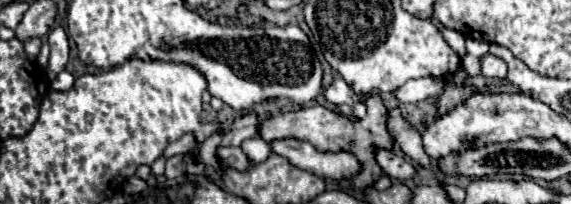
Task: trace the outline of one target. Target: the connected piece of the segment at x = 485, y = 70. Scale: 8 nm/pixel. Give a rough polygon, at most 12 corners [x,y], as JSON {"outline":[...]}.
{"outline":[[486,54],[482,74],[506,78],[508,66],[500,56]]}

